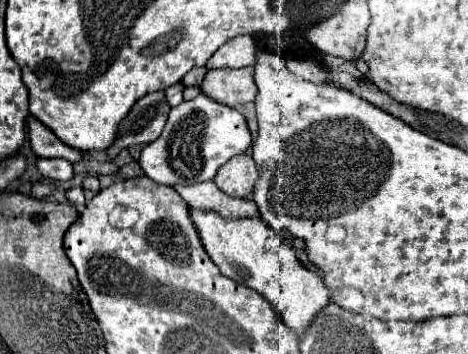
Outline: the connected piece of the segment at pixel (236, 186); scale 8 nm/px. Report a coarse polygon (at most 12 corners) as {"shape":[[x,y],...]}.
{"shape":[[252,155],[224,163],[216,185],[228,197],[248,197],[258,179]]}

